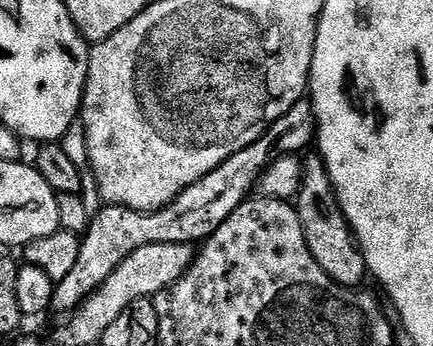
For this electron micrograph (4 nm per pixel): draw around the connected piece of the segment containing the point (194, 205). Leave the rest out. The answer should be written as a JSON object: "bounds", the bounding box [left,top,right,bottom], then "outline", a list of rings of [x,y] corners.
{"bounds":[55,98,315,306],"outline":[[[308,98],[301,99],[287,112],[283,117],[279,117],[279,121],[275,121],[270,125],[263,134],[251,145],[247,145],[243,149],[239,149],[227,161],[220,163],[215,170],[208,171],[205,176],[189,187],[183,188],[177,194],[177,198],[172,203],[162,206],[160,209],[138,209],[133,205],[122,205],[119,203],[109,203],[102,206],[101,212],[90,222],[85,231],[79,253],[79,261],[75,263],[75,269],[71,269],[71,273],[67,273],[67,277],[59,280],[55,287],[55,299],[58,303],[73,306],[80,303],[88,295],[92,295],[107,277],[111,277],[113,270],[125,260],[136,247],[142,247],[148,243],[167,243],[174,241],[175,243],[185,243],[197,245],[209,238],[219,229],[219,225],[223,225],[223,221],[227,221],[227,217],[231,217],[235,213],[235,209],[239,209],[239,205],[250,198],[249,191],[258,186],[261,175],[265,168],[269,167],[273,162],[284,155],[301,153],[315,135],[315,116],[313,114],[313,104]]]}

